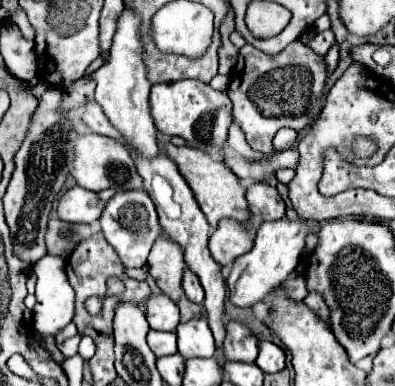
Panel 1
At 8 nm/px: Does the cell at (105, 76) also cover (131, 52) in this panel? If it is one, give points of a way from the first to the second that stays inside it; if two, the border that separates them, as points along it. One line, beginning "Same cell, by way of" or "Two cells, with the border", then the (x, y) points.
Same cell, by way of (118, 62)

